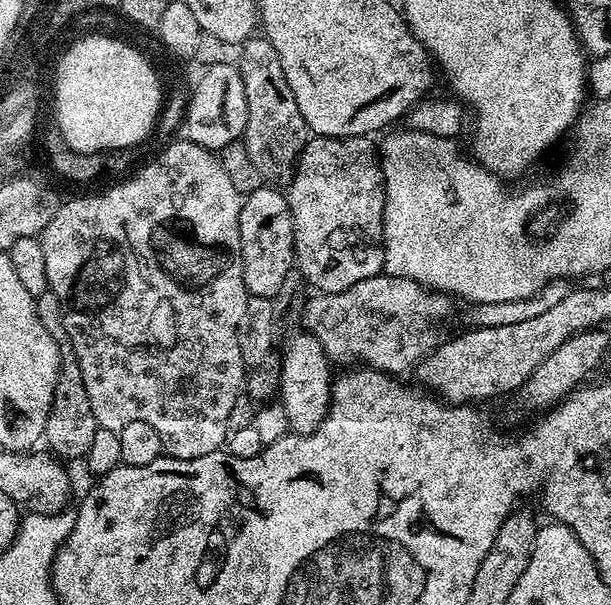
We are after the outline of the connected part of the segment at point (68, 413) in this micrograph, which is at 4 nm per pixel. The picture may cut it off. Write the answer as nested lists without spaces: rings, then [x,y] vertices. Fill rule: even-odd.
[[[48,289],[43,295],[35,298],[37,302],[37,314],[39,323],[47,327],[47,335],[55,339],[55,347],[59,347],[61,362],[59,363],[59,375],[55,379],[55,395],[51,399],[51,411],[47,415],[45,424],[44,444],[49,444],[58,458],[77,457],[84,459],[98,429],[94,412],[91,411],[91,402],[84,387],[83,374],[79,371],[79,359],[75,359],[75,347],[71,347],[71,339],[67,335],[67,327],[63,323],[63,307],[59,303],[59,295],[55,295]]]

